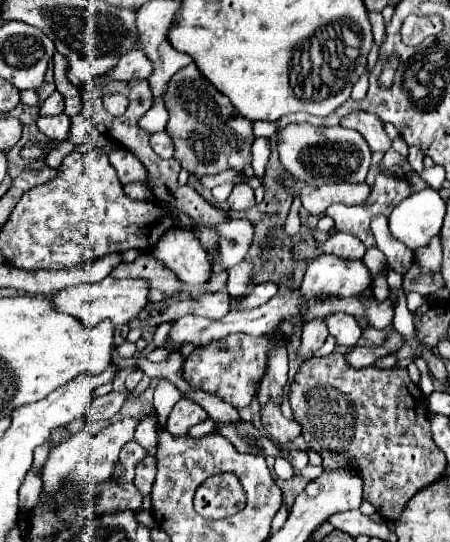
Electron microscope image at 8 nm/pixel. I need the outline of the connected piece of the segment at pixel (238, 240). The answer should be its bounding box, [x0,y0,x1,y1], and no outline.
[213,217,255,273]

